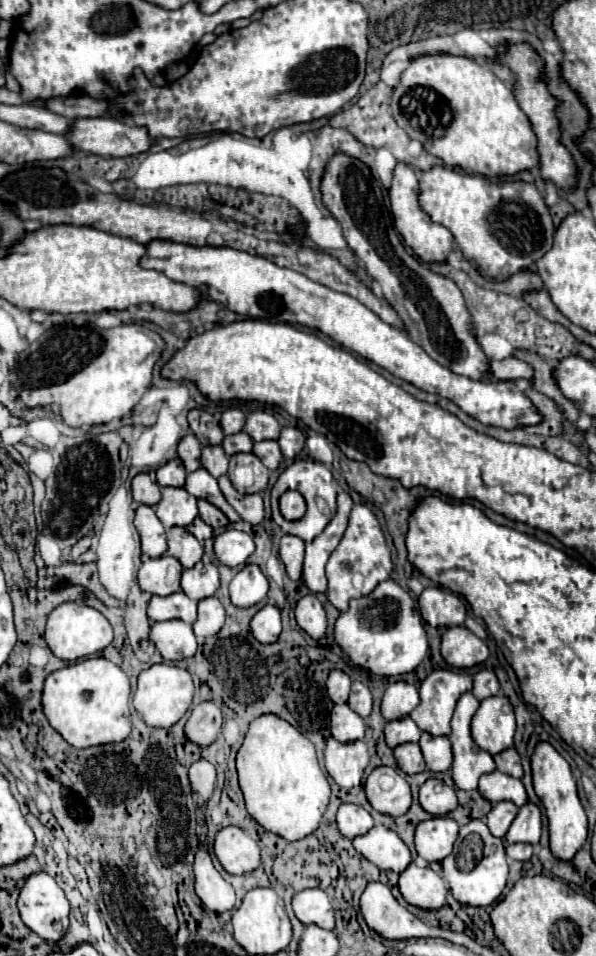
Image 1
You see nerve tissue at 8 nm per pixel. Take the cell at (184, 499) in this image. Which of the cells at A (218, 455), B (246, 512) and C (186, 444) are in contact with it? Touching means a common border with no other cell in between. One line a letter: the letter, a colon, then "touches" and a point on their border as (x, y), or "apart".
A: apart
B: apart
C: apart

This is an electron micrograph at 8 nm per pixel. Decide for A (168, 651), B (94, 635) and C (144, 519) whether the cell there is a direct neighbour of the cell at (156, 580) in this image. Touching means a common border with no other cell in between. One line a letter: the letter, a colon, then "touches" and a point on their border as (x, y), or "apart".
A: apart
B: apart
C: touches (154, 558)

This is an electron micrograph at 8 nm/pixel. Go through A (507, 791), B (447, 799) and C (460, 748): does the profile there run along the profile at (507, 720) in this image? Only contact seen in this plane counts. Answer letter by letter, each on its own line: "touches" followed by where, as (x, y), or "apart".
A: apart
B: apart
C: touches (473, 737)

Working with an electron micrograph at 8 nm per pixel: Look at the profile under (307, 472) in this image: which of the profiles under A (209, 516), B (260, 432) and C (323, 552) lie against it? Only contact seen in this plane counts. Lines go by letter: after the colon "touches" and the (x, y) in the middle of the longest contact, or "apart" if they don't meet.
A: apart
B: apart
C: touches (330, 520)

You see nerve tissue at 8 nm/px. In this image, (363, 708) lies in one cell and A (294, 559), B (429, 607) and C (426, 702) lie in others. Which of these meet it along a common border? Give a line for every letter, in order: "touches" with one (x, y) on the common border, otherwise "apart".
A: apart
B: apart
C: apart

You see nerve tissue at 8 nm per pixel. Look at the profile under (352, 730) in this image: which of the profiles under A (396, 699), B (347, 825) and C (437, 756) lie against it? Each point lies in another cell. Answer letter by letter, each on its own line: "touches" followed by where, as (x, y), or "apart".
A: apart
B: apart
C: apart

